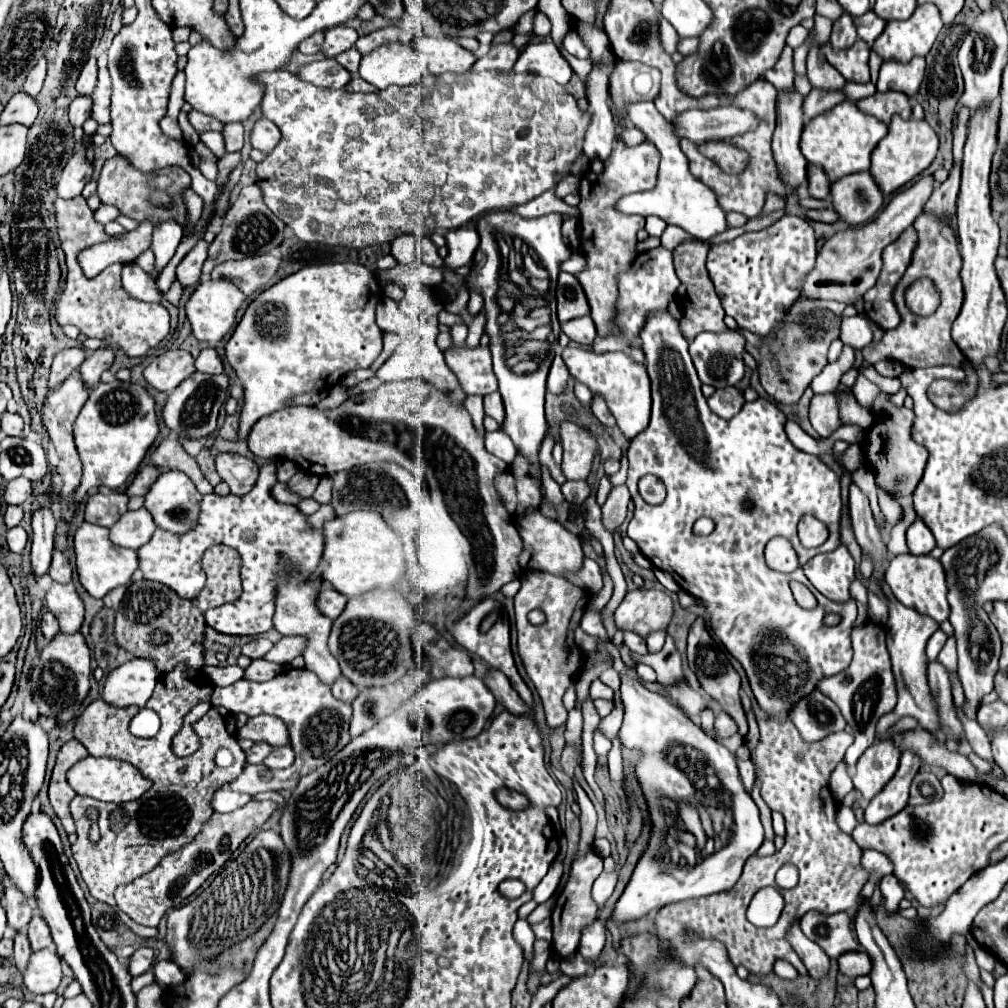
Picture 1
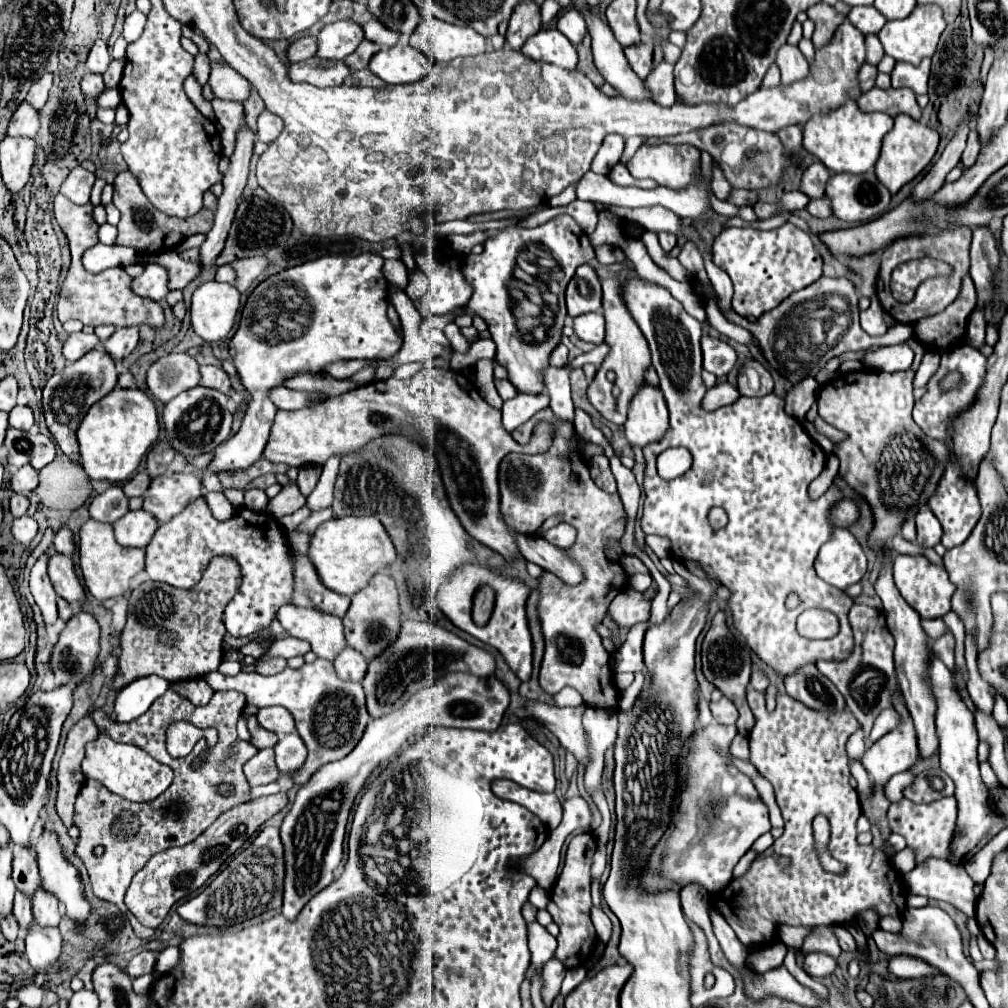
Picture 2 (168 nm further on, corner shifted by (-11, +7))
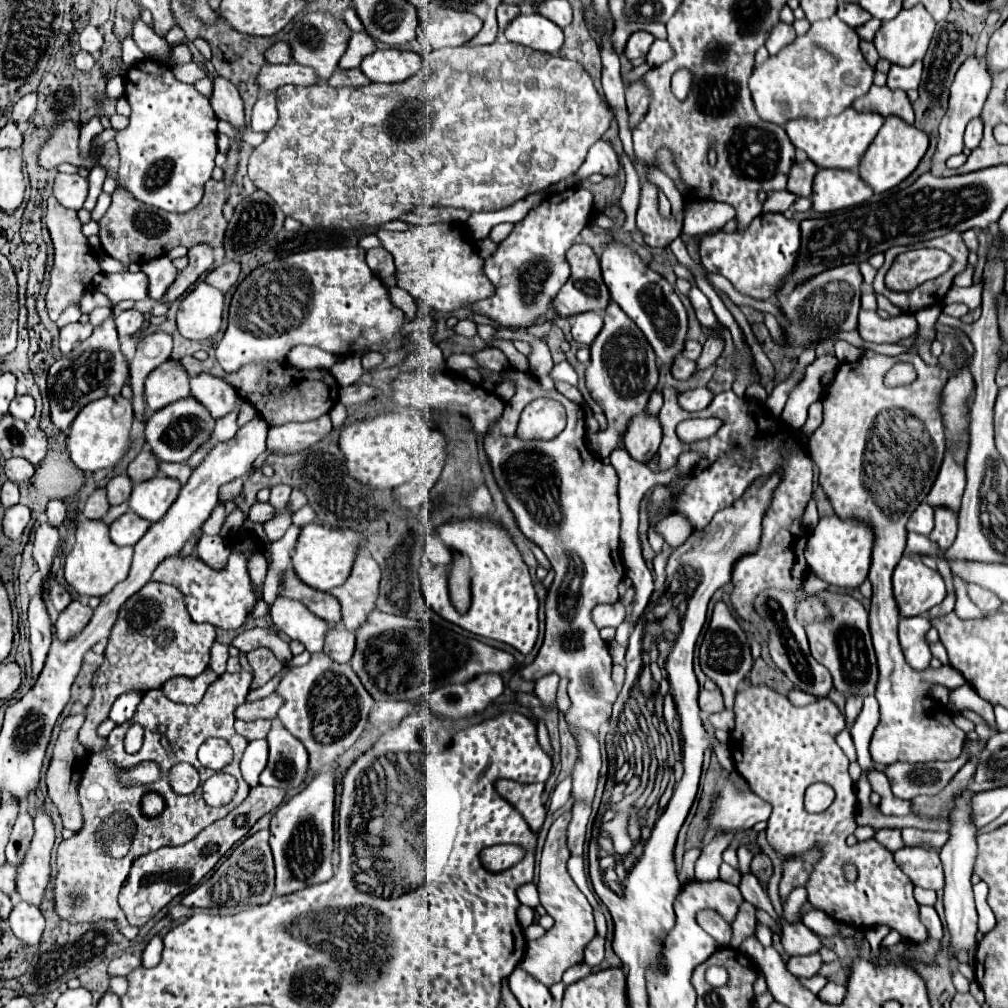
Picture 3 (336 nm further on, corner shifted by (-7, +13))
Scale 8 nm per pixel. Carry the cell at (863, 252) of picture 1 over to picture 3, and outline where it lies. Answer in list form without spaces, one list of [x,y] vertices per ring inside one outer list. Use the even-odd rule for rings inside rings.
[[[967,57],[967,61],[959,67],[959,71],[953,79],[951,95],[949,95],[949,109],[947,109],[941,125],[939,125],[939,145],[937,145],[937,151],[935,151],[935,157],[933,157],[933,171],[943,167],[943,163],[951,155],[957,155],[957,153],[963,151],[965,125],[973,117],[981,115],[981,109],[983,109],[983,103],[987,99],[989,89],[991,89],[991,73],[987,73],[987,63],[979,57]]]

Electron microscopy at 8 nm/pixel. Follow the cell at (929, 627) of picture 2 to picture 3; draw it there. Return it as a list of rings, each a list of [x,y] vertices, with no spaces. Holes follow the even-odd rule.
[[[903,617],[899,621],[899,641],[905,653],[905,659],[911,667],[915,667],[915,647],[925,645],[925,635],[931,629],[927,617]]]

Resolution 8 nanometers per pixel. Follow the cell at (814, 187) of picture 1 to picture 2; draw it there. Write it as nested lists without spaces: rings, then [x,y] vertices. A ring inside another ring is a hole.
[[[815,161],[805,173],[803,173],[803,181],[801,181],[801,191],[807,193],[811,199],[819,199],[825,195],[825,185],[827,179],[831,177],[829,169],[823,167],[823,163]]]

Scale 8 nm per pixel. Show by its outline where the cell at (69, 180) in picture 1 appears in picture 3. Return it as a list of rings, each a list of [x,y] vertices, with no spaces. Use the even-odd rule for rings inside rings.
[[[59,173],[55,177],[55,187],[53,187],[53,197],[59,199],[59,203],[67,209],[79,211],[87,199],[87,179],[81,175],[67,175]]]

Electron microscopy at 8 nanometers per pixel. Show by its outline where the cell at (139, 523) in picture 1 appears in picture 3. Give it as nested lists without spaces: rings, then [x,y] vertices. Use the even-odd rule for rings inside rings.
[[[127,511],[109,525],[109,535],[115,545],[125,547],[125,545],[135,545],[149,527],[151,527],[149,521],[145,521],[133,511]]]

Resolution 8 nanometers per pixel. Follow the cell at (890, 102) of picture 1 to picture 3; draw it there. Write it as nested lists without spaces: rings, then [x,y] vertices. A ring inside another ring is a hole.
[[[871,85],[865,97],[857,98],[852,107],[859,112],[879,113],[881,117],[901,117],[909,125],[913,123],[913,109],[905,91],[891,91],[889,87]]]

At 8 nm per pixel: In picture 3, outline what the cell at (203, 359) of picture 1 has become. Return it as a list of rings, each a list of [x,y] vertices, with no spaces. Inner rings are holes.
[[[201,373],[191,379],[191,393],[201,405],[207,407],[215,421],[231,413],[237,405],[237,391],[223,379],[209,373]]]

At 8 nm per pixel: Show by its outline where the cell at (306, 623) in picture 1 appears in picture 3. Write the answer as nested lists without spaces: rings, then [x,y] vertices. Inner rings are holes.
[[[277,597],[269,615],[281,633],[293,641],[301,641],[309,653],[323,649],[329,625],[315,617],[303,603],[287,597]]]

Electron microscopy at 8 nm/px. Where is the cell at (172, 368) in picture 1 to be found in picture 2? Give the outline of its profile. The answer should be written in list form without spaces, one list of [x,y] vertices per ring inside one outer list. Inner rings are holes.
[[[169,353],[147,371],[149,391],[163,403],[199,383],[199,363],[189,353]]]

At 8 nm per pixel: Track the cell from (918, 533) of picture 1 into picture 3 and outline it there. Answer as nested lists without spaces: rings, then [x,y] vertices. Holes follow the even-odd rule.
[[[921,503],[907,523],[907,531],[915,531],[921,535],[929,535],[933,529],[933,507],[927,503]]]

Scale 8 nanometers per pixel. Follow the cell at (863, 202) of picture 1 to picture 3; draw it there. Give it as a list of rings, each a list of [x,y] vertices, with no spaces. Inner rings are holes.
[[[819,169],[813,179],[813,211],[829,213],[859,205],[873,195],[871,187],[861,181],[855,171]]]

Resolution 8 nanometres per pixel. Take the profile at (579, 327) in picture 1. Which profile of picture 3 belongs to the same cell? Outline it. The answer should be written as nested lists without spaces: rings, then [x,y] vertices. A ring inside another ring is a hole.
[[[599,311],[579,313],[577,317],[571,319],[571,325],[573,325],[571,327],[573,339],[583,345],[591,345],[603,327],[603,313],[599,313]]]

